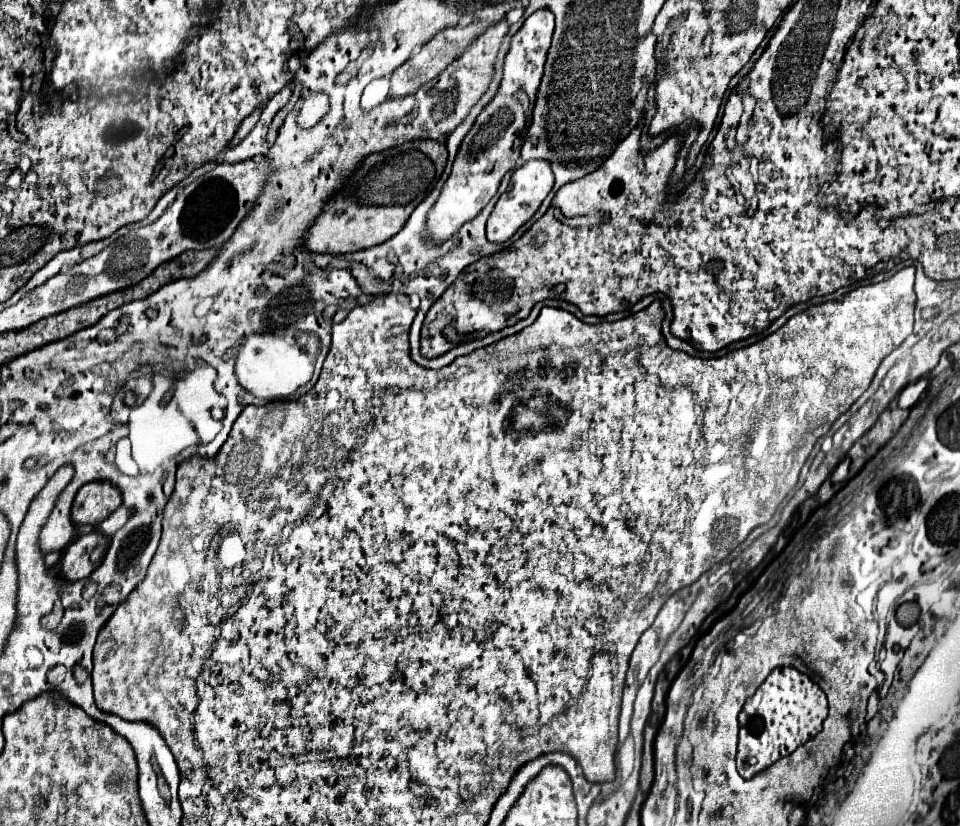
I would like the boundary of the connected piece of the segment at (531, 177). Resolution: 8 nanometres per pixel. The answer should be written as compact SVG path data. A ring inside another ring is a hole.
M531 159L525 165L521 165L519 169L515 169L513 179L511 179L511 189L501 195L501 199L497 201L493 213L487 221L487 239L491 243L503 243L503 241L511 239L517 233L517 229L535 215L535 211L539 209L543 199L553 189L553 183L555 183L555 177L553 177L551 165L545 159Z

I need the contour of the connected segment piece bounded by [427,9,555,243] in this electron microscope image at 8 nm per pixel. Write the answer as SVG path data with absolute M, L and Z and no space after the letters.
M539 9L525 19L523 27L511 41L511 49L503 65L503 81L495 99L481 111L471 131L465 135L457 159L453 163L451 175L443 185L441 197L427 215L427 231L435 241L445 241L459 227L481 213L481 209L497 193L501 179L513 169L519 159L521 141L525 139L527 121L533 113L533 101L537 99L537 85L543 77L545 57L551 45L555 29L555 17L549 9Z

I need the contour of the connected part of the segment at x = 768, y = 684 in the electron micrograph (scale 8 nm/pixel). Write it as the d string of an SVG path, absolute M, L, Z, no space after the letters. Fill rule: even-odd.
M777 667L761 683L753 697L747 699L739 715L739 751L737 771L741 777L751 779L771 767L781 757L791 755L799 745L805 745L821 731L827 717L827 697L811 681L809 675L799 673L795 667ZM747 757L757 757L755 765L747 765Z

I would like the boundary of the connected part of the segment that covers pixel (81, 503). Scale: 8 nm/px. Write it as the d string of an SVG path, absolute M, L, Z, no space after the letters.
M93 481L83 485L73 501L71 519L77 527L99 525L123 503L121 491L109 481Z

